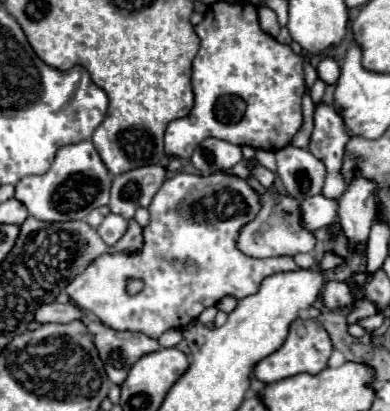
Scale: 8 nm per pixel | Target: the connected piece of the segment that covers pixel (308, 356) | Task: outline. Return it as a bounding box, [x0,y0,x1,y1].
[254,320,332,384]

